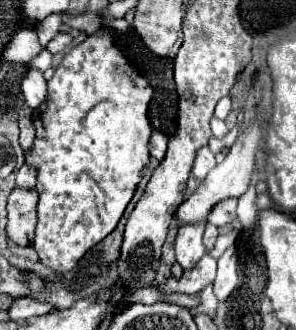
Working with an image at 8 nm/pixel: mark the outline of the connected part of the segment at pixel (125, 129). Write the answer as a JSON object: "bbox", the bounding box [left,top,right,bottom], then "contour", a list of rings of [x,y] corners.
{"bbox":[26,27,152,271],"contour":[[[100,27],[80,45],[72,47],[48,81],[46,101],[32,113],[36,127],[34,149],[26,153],[26,163],[38,167],[38,225],[34,247],[38,259],[54,271],[70,271],[82,255],[102,241],[120,221],[130,203],[142,171],[150,161],[148,139],[152,125],[148,121],[148,105],[152,99],[150,83],[122,55],[108,27]]]}

